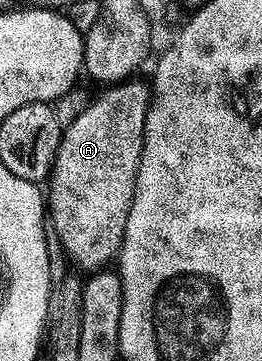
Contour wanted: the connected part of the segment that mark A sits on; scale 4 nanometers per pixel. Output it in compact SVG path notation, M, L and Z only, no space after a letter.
M130 78L106 87L98 100L91 101L70 124L64 125L59 150L53 159L53 170L47 180L48 219L55 226L66 257L88 270L104 269L108 265L105 263L120 253L127 230L127 214L131 214L151 101L150 85L137 79Z

